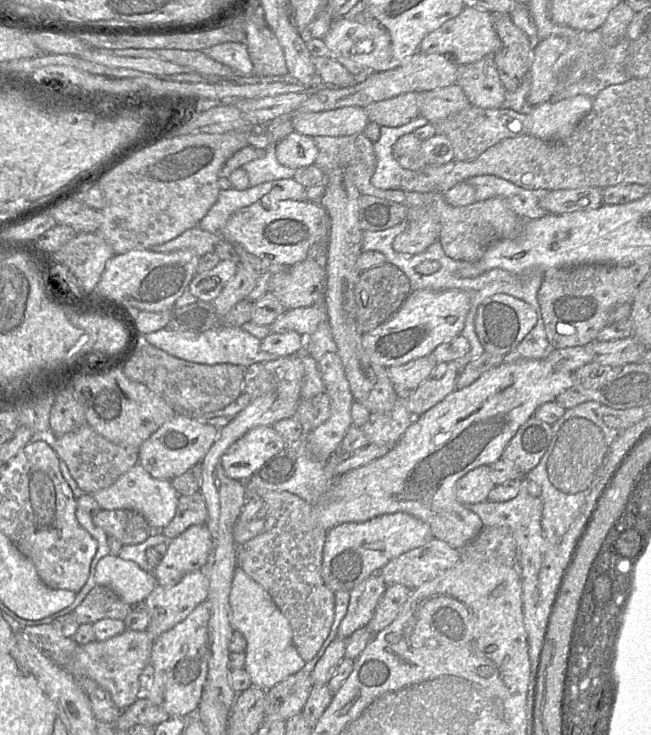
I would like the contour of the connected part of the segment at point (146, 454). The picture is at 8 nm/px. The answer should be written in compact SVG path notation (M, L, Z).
M176 413L139 447L139 464L152 477L171 481L202 462L219 433L211 424Z

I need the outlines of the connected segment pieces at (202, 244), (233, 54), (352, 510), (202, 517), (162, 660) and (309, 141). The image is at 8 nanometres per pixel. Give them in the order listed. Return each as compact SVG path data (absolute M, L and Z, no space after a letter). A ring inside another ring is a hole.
M199 226L187 229L176 238L152 247L155 252L171 252L181 249L194 250L203 256L215 250L216 244L221 240L220 235L204 230Z
M225 42L214 45L205 52L215 61L232 68L237 75L254 74L254 66L244 43Z
M546 359L504 361L487 370L472 384L456 389L423 415L414 416L401 440L386 455L339 476L327 496L315 505L318 523L329 531L343 523L365 522L384 514L405 512L428 524L435 538L461 550L484 525L476 513L457 500L457 481L469 471L499 460L509 441L520 426L534 416L536 409L554 401L573 383L574 373L555 371Z
M200 491L191 495L179 495L176 514L163 529L163 534L174 539L193 525L206 524L207 519L207 504Z
M207 602L198 605L185 620L162 633L153 644L151 664L154 667L153 682L148 691L143 691L149 700L163 708L171 717L184 717L198 711L204 685L207 680L211 649L208 636L210 610Z
M293 131L276 144L275 153L280 164L298 169L315 164L318 149L312 137Z

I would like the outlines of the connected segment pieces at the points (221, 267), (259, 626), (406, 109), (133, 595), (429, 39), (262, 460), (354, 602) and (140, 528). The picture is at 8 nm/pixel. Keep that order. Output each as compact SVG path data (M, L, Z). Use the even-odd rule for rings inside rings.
M221 260L215 267L192 278L188 290L199 300L212 302L238 271L238 264Z
M237 566L233 576L230 593L231 625L234 631L241 632L246 640L246 660L244 669L249 673L252 686L268 691L292 674L300 671L306 664L293 643L293 631L288 619L280 611L269 593L255 580L248 576L245 571Z
M408 92L366 106L368 122L375 122L380 127L398 127L409 123L420 115L417 97L417 92Z
M107 555L96 566L96 584L112 589L125 603L144 601L157 586L154 574L120 556Z
M465 7L456 17L427 34L418 50L426 54L449 56L458 65L464 66L494 55L499 45L500 41L494 28L494 14L476 7Z
M273 426L255 427L222 456L224 472L231 479L246 482L286 446L287 442Z
M379 573L372 574L350 591L347 613L341 621L337 636L348 638L356 630L366 627L372 619L387 584Z
M130 509L100 510L92 516L93 523L124 545L136 545L150 536L146 518Z

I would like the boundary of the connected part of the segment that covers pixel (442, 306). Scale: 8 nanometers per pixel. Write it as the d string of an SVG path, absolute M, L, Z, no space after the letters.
M412 290L387 321L362 334L362 346L376 364L390 368L427 356L444 342L459 335L470 308L470 295L462 290Z

